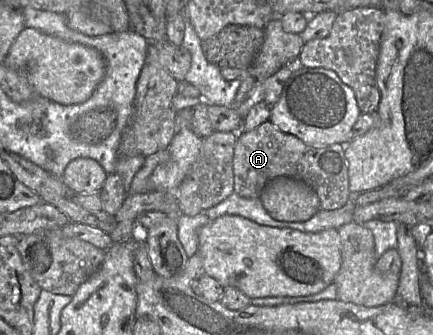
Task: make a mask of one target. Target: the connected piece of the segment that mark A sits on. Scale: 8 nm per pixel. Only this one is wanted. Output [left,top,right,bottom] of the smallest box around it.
[233,121,350,210]

